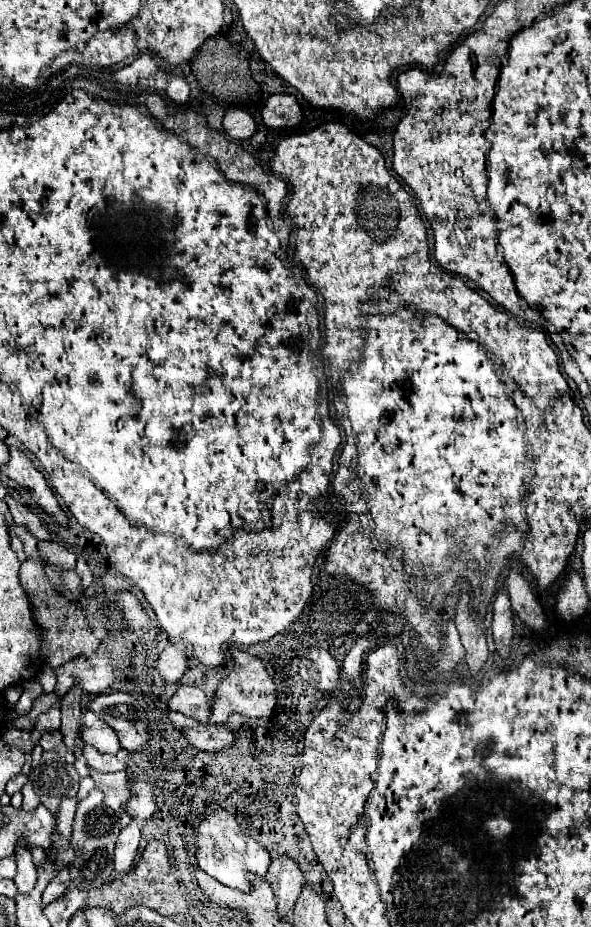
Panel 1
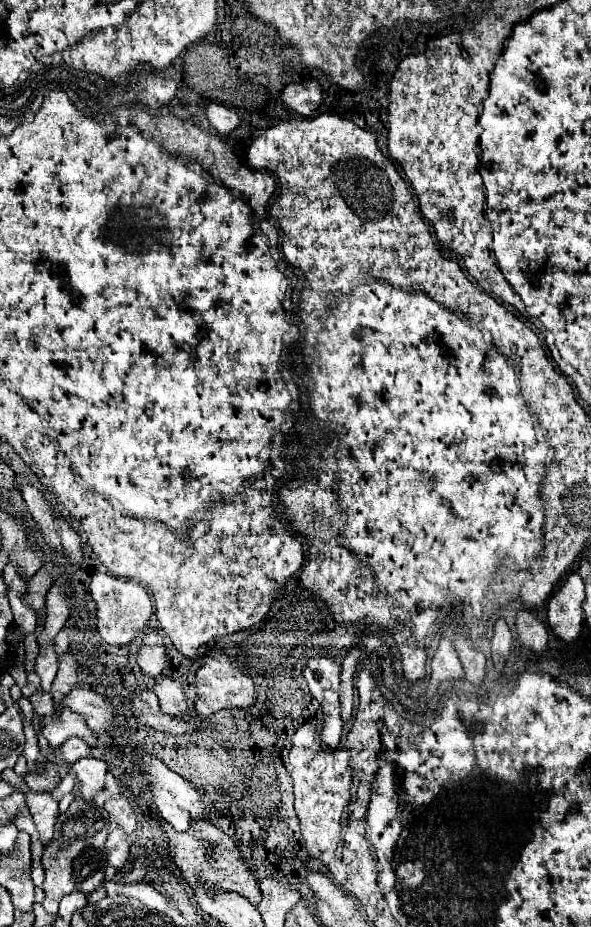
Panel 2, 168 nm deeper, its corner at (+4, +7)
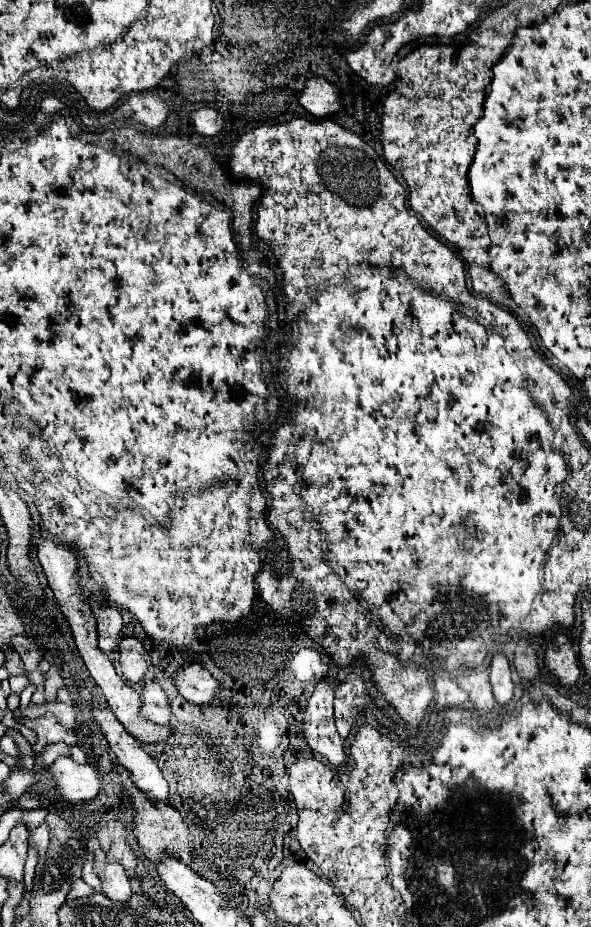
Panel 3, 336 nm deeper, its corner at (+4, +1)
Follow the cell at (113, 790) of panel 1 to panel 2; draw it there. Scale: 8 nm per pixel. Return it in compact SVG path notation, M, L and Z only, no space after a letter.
M82 758L72 764L72 772L76 774L80 792L86 800L94 800L96 794L104 790L106 770L108 770L108 764L96 758Z

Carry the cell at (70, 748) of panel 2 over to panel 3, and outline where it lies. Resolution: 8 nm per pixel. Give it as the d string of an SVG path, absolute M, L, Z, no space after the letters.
M48 744L40 754L34 756L34 760L42 766L50 766L58 756L70 756L70 746L66 744Z

